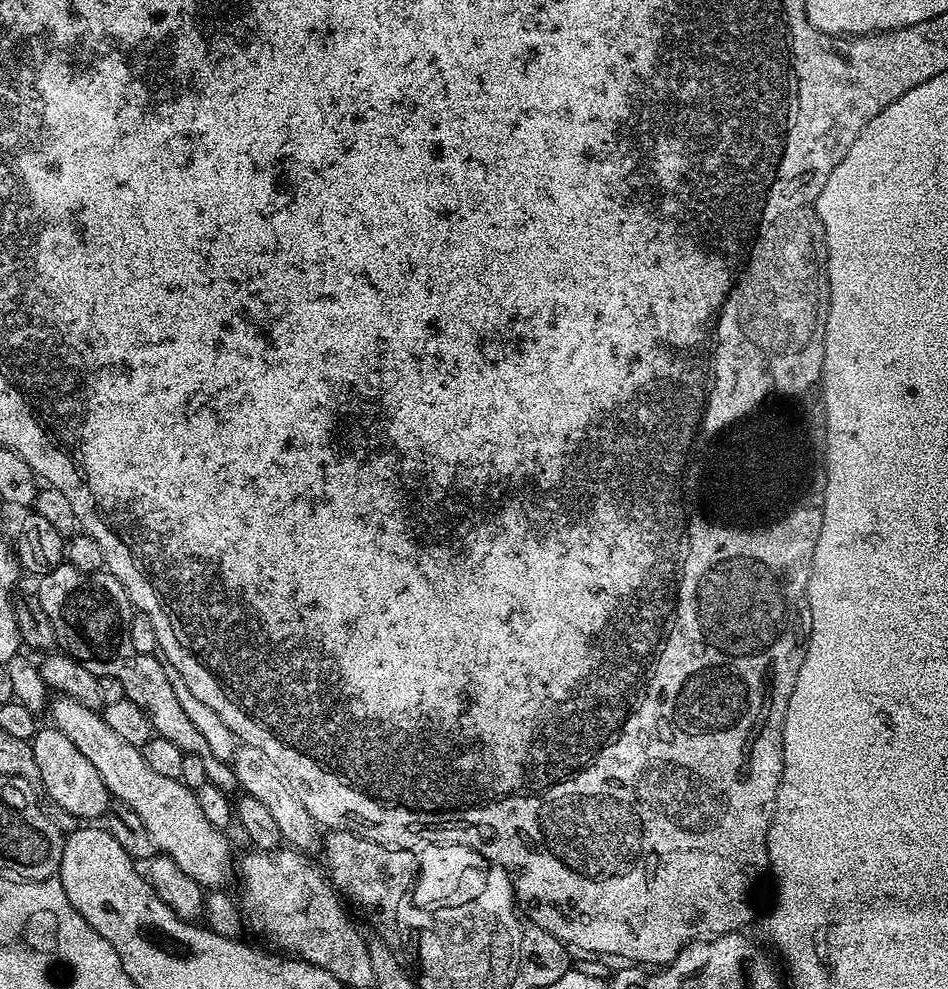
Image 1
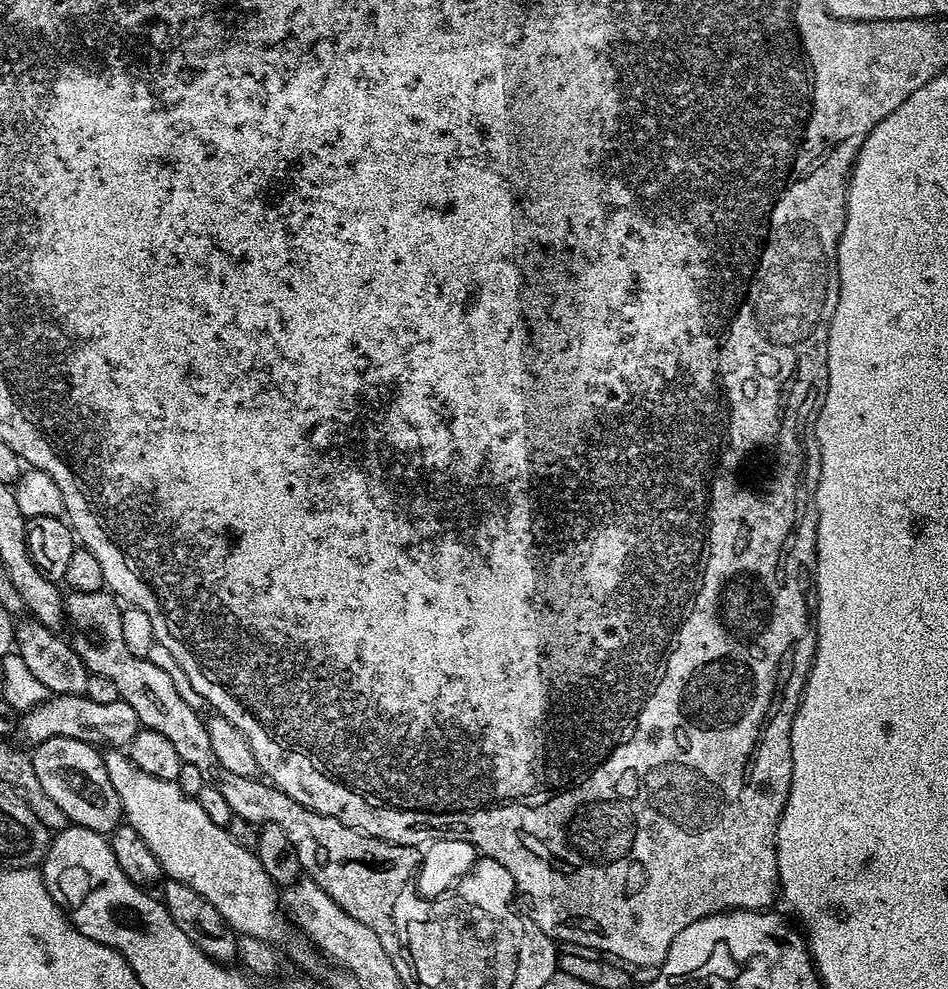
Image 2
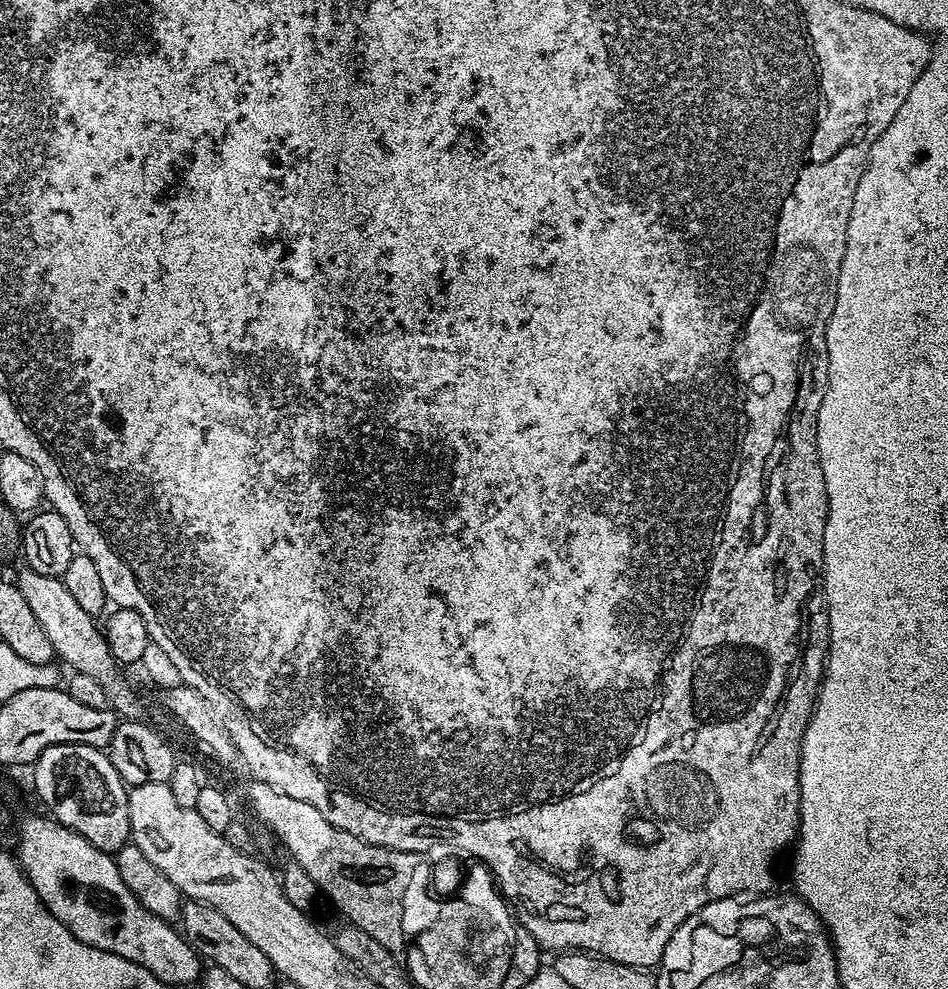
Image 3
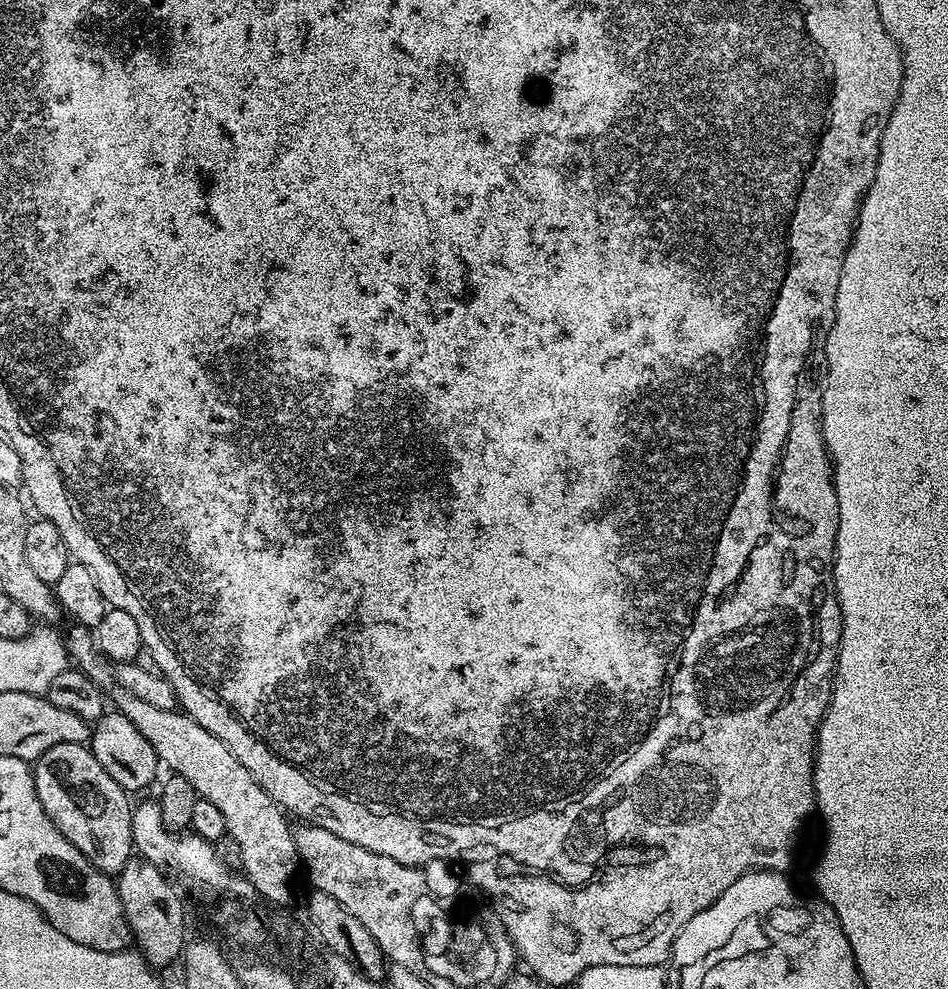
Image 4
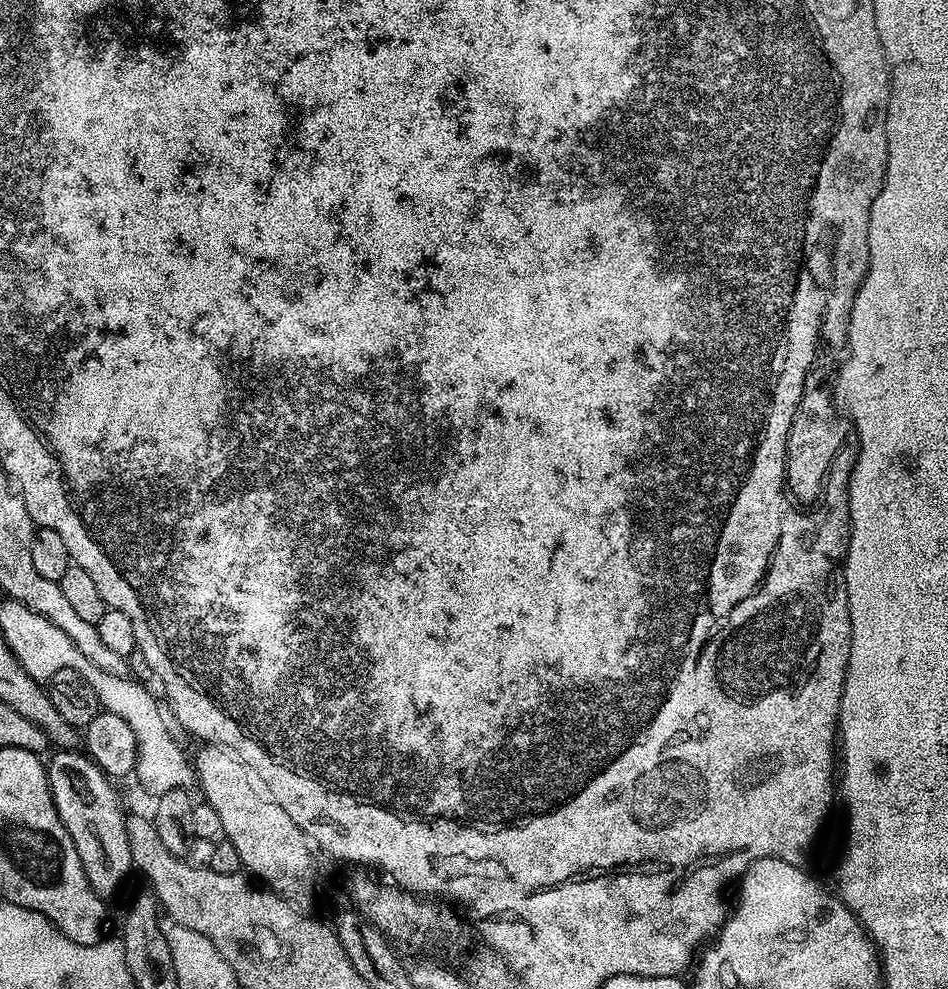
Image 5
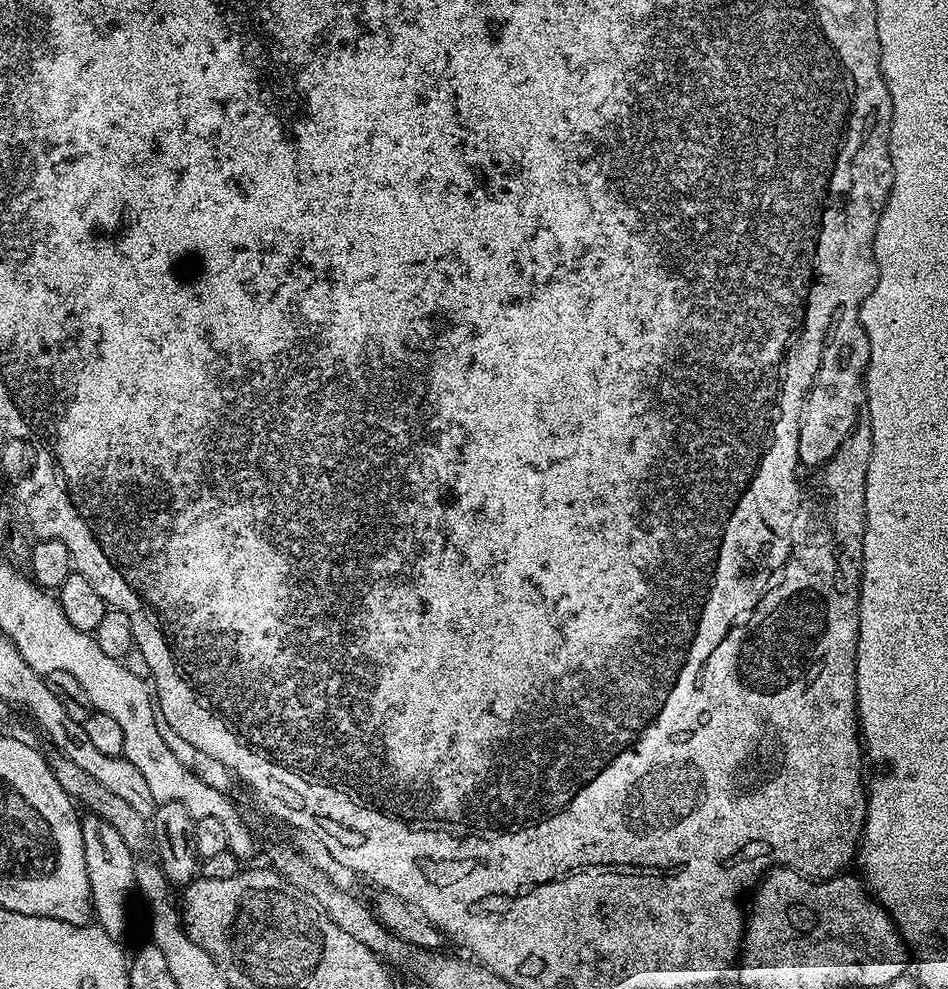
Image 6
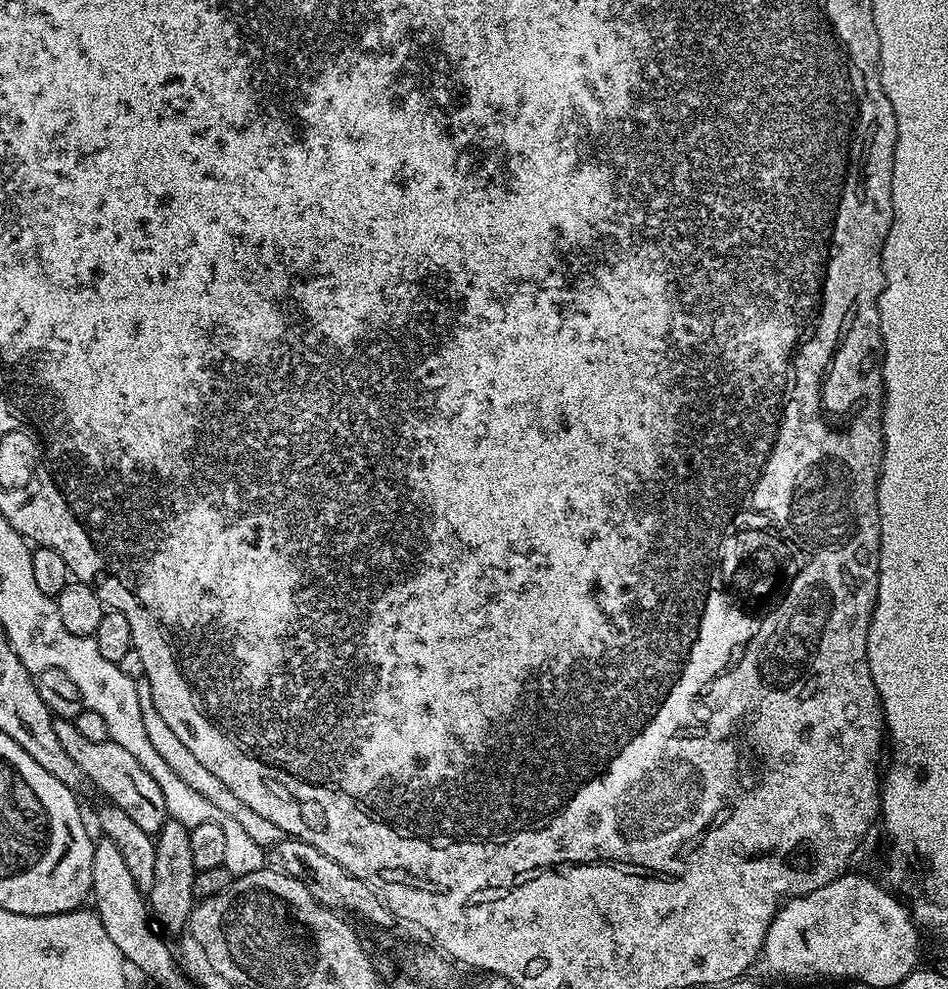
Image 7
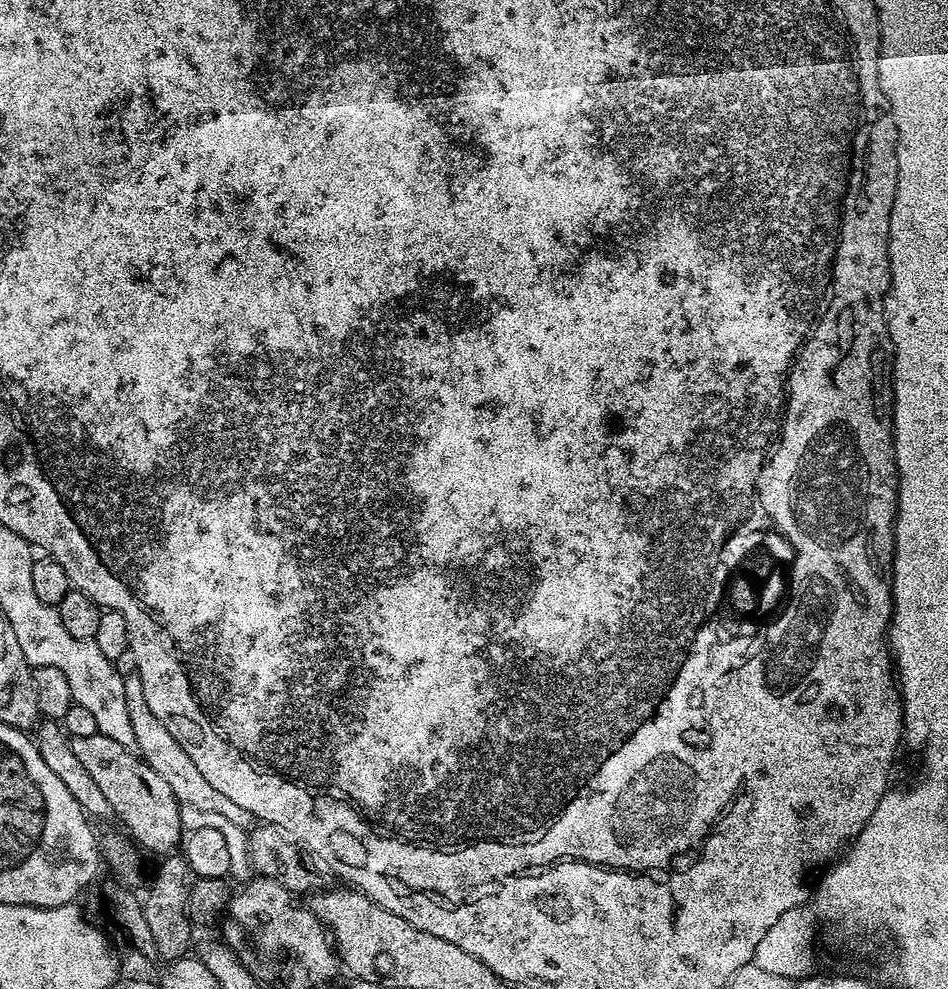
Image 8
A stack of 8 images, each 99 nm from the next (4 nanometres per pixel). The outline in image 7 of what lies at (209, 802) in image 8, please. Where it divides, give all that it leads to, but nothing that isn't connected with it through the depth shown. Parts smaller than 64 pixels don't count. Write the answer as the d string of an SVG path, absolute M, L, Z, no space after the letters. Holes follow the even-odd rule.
M143 678L137 679L136 689L138 690L138 702L142 705L142 723L146 726L146 734L150 737L154 750L158 750L158 755L166 761L166 766L170 766L170 770L174 770L174 774L178 774L178 778L182 778L182 782L186 782L186 786L190 786L197 794L202 794L202 798L214 802L214 806L218 806L220 810L229 814L230 818L234 818L254 842L265 848L272 848L280 844L284 839L281 827L274 826L274 822L267 821L262 814L255 813L250 806L246 805L246 802L235 797L212 771L206 770L206 766L202 766L202 762L198 762L198 758L194 758L194 754L190 754L190 749L182 746L178 734L174 734L174 730L170 730L170 726L164 721L162 714L158 714L158 706L154 706L154 698L150 694L150 682Z

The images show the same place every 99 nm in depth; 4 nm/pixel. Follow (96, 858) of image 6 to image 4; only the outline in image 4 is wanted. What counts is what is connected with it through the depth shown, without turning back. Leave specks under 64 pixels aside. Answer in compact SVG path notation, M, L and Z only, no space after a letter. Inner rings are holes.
M59 744L46 750L46 754L42 754L39 760L35 761L34 771L42 810L46 810L54 826L58 826L60 833L98 870L109 874L119 874L126 866L126 862L134 856L132 847L133 805L128 804L129 793L125 792L122 786L118 786L118 782L114 782L114 778L110 778L106 770L102 770L98 758L94 758L91 747L83 744Z

